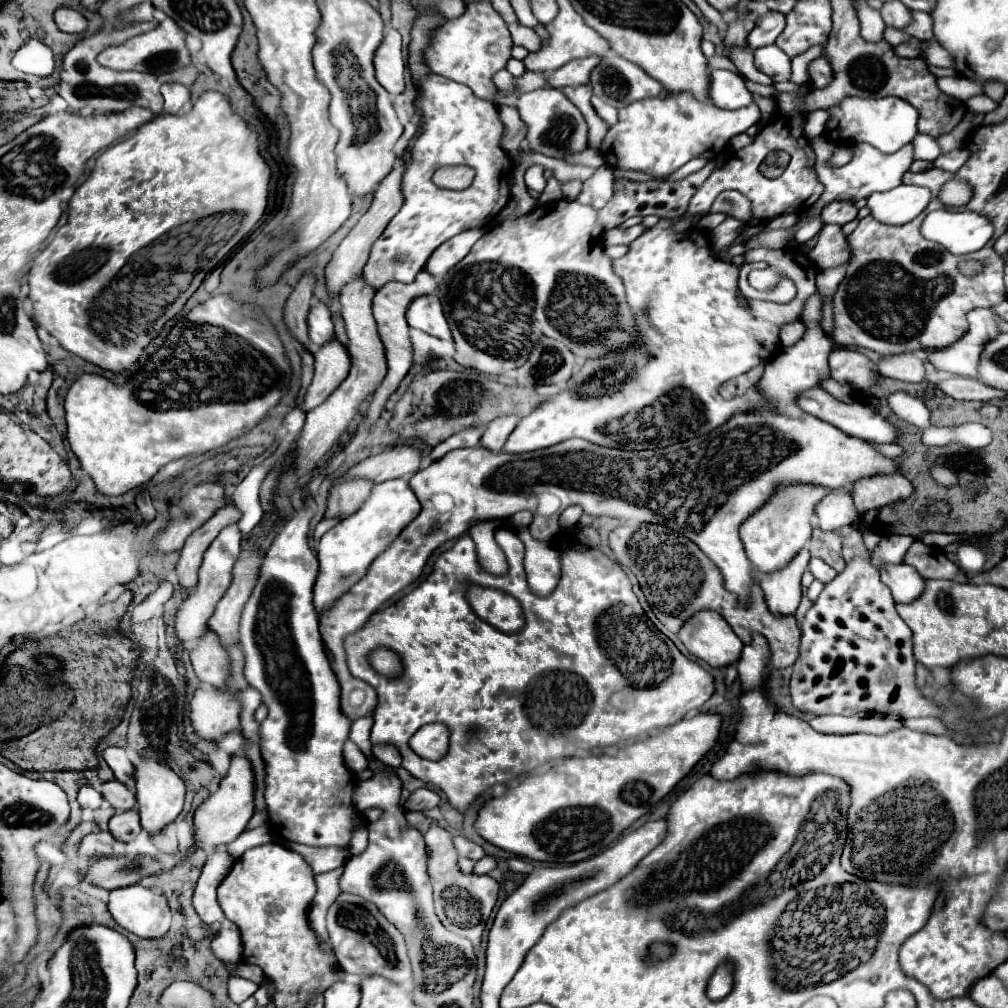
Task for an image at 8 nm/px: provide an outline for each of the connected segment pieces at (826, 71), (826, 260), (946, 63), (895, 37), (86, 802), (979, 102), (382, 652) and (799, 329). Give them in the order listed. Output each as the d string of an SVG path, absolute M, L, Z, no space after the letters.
M824 55L813 60L808 67L808 73L810 73L810 79L814 83L816 89L824 89L828 87L828 83L832 83L832 65L828 65L828 59Z
M824 225L816 247L808 253L808 259L818 269L828 269L828 267L848 263L850 249L848 249L848 243L846 243L842 229L838 225Z
M930 41L930 49L926 49L926 63L934 65L934 67L952 67L952 55L938 43L938 41Z
M886 29L886 31L884 31L884 39L886 39L892 47L896 47L896 45L908 43L912 37L910 37L908 33L904 33L904 31L898 31L898 29Z
M82 787L78 791L78 803L82 809L98 809L102 805L102 795L96 791L96 789L90 789L90 787Z
M984 94L971 97L965 103L968 109L976 113L989 113L995 110L998 104L998 102L994 102L992 99L990 99L988 96Z
M376 649L370 655L370 663L374 665L376 672L386 677L397 677L402 672L402 665L398 665L398 657L394 657L390 649Z
M800 321L788 323L780 329L780 341L782 341L784 347L790 347L790 345L794 345L796 341L799 341L803 333L804 327Z

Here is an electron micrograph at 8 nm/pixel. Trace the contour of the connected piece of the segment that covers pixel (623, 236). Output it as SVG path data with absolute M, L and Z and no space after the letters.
M634 225L630 229L614 227L604 233L604 243L606 245L630 245L636 237L640 237L640 233L644 233L644 229L646 229L644 225Z

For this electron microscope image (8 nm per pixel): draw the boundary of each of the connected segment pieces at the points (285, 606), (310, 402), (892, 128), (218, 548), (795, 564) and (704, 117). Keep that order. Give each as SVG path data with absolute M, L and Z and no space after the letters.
M362 411L358 413L356 421L348 427L348 431L338 439L334 449L318 463L310 479L302 485L298 493L298 509L294 517L282 525L278 535L274 537L270 549L266 551L264 563L260 567L258 583L252 589L250 599L244 603L240 615L240 645L244 651L244 677L246 681L260 691L262 705L268 707L268 717L260 723L260 755L264 761L264 799L268 805L270 825L274 829L280 827L284 839L310 845L310 847L348 847L350 837L358 823L358 811L352 803L354 781L350 771L344 767L342 759L342 745L348 739L352 721L338 709L338 681L328 665L328 657L318 637L318 615L312 603L312 587L318 575L318 559L308 545L310 521L316 513L314 495L320 483L332 475L356 435L356 423L362 419Z
M334 339L330 345L320 347L314 353L314 359L314 379L300 403L300 409L304 413L322 405L322 401L330 397L330 393L348 377L350 371L350 355L346 347L338 343L338 339Z
M848 97L842 101L842 105L836 105L834 109L828 109L832 115L832 121L838 121L838 125L832 125L828 131L830 135L836 135L838 145L852 145L852 143L870 143L882 153L894 153L902 149L902 145L910 143L918 133L918 111L898 99L898 97L882 97L882 99L862 99L862 97Z
M238 527L224 529L214 539L214 543L208 547L208 551L204 553L204 561L198 571L198 583L188 593L188 597L176 607L176 615L174 615L174 635L182 645L188 645L190 641L194 641L206 633L206 623L210 619L210 613L214 613L214 605L220 601L222 593L226 593L226 589L230 587L232 567L240 553L240 543L242 543L240 539L242 539L242 533Z
M802 549L784 569L762 575L760 585L766 595L768 609L774 615L792 615L796 611L802 597L800 579L808 567L808 561L810 553L808 549Z
M676 93L666 99L650 97L634 101L620 109L618 123L608 129L600 153L614 169L644 171L654 177L666 177L690 159L714 159L728 147L728 141L760 121L758 105L736 111L722 111L710 103L698 101L692 93Z

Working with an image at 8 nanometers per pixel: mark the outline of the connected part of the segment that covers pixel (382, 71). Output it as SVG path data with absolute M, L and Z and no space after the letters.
M390 25L384 31L384 39L374 53L376 79L388 93L400 95L404 91L404 57L402 57L402 37Z

